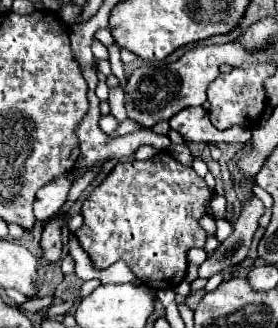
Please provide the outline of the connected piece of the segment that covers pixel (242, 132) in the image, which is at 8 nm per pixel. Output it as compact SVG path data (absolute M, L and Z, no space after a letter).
M186 107L170 119L170 127L176 129L186 141L212 141L212 143L246 143L250 141L252 133L250 129L232 127L226 131L218 131L210 119L204 107Z

